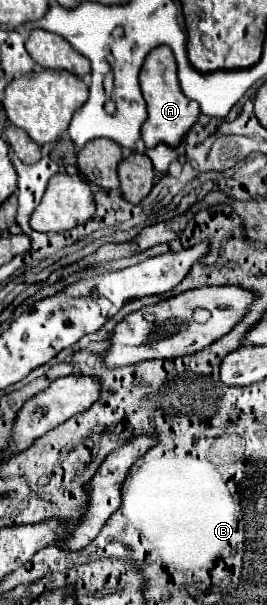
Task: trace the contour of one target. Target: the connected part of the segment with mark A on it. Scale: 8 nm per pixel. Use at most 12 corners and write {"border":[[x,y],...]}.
{"border":[[169,46],[139,72],[147,102],[141,138],[177,146],[199,104],[181,92]]}

